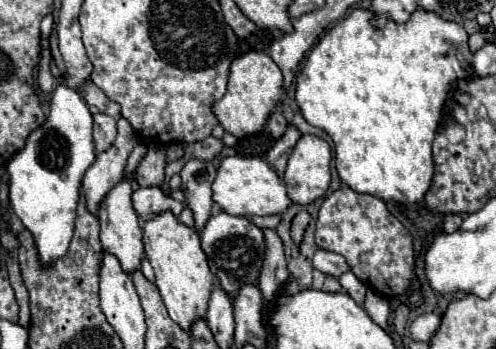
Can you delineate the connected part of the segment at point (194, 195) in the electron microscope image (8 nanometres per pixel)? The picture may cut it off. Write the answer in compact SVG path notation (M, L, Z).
M189 160L181 170L181 192L185 194L185 206L191 208L195 218L195 230L201 232L213 208L211 184L215 180L215 166L201 160Z

